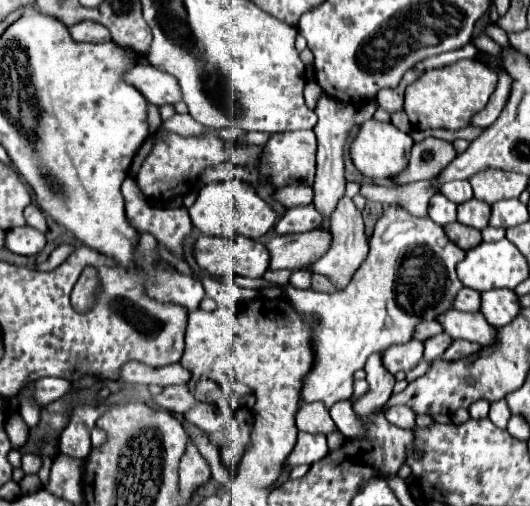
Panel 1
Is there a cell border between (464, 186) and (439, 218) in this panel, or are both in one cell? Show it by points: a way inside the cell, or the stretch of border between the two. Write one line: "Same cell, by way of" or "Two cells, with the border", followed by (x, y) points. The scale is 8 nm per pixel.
Two cells, with the border (437, 191), (439, 193), (442, 193), (446, 198), (448, 198), (448, 200), (451, 200), (452, 202), (454, 202), (454, 204), (457, 205)

